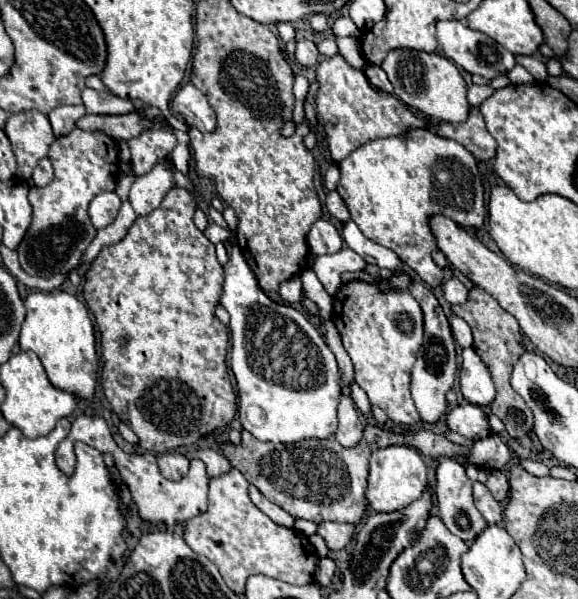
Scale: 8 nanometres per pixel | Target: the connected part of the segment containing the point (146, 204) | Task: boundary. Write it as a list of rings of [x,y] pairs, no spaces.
[[[161,160],[153,166],[151,172],[135,178],[135,182],[131,184],[131,192],[129,192],[129,202],[135,210],[137,216],[147,216],[151,214],[163,200],[163,196],[173,188],[173,186],[181,186],[191,190],[191,194],[195,198],[201,198],[199,190],[195,188],[195,184],[189,180],[189,176],[183,176],[181,172],[173,170],[171,164],[167,160]]]

